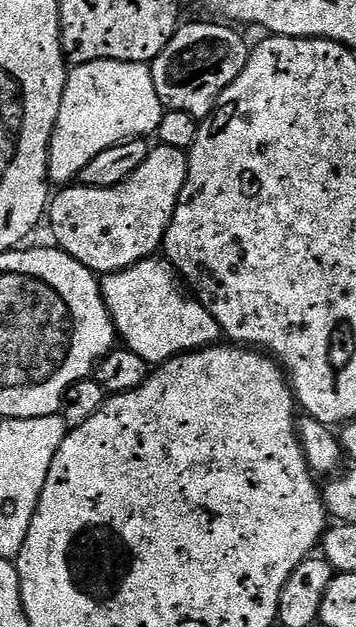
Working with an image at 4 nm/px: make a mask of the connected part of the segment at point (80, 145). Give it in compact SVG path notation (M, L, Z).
M98 60L74 65L67 73L61 114L57 114L51 148L47 151L50 183L70 185L109 146L158 133L164 111L161 98L157 98L157 86L153 86L150 64Z

